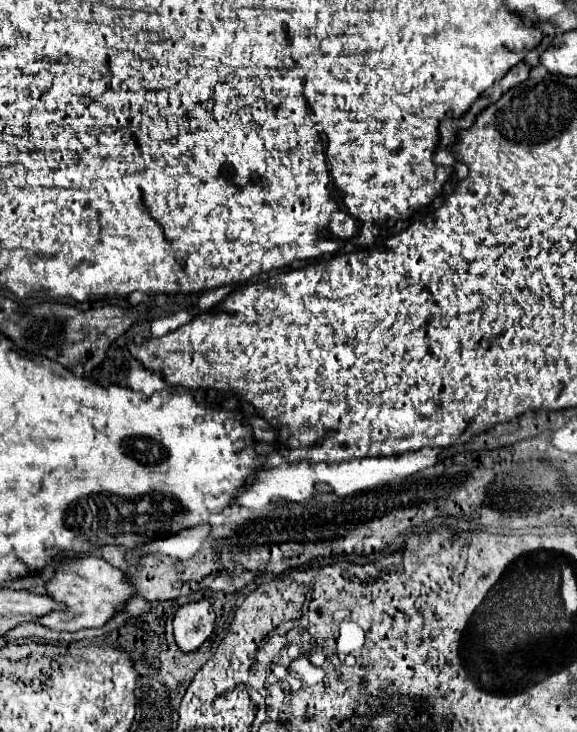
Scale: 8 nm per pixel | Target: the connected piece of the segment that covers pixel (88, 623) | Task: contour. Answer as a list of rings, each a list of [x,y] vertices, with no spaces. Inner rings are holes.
[[[93,555],[63,561],[55,575],[45,585],[45,591],[47,591],[45,595],[51,597],[53,601],[67,605],[63,613],[47,613],[47,617],[39,617],[37,623],[53,631],[79,631],[87,627],[101,627],[135,593],[135,589],[127,583],[123,571]]]

